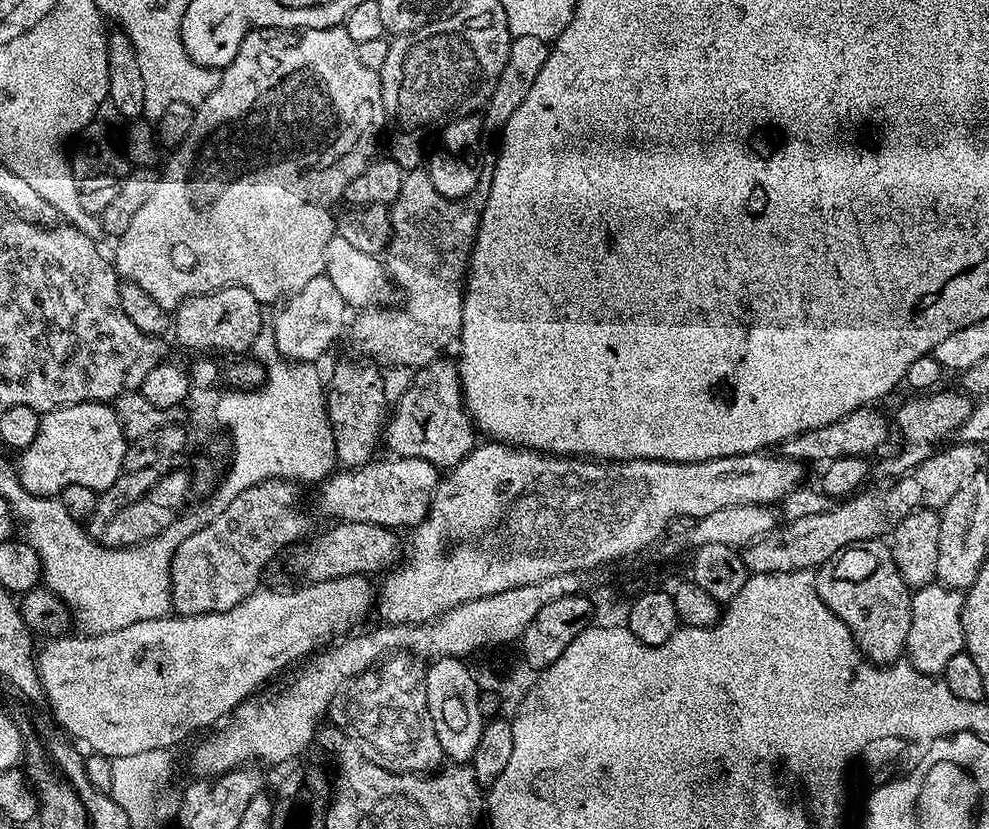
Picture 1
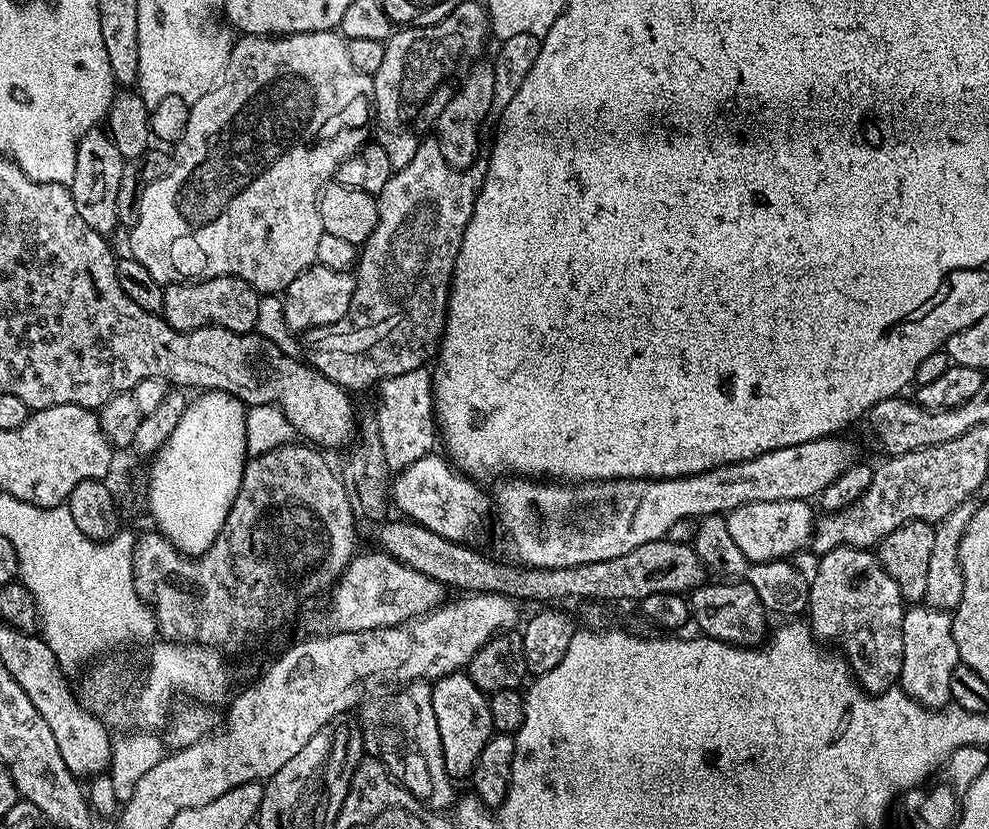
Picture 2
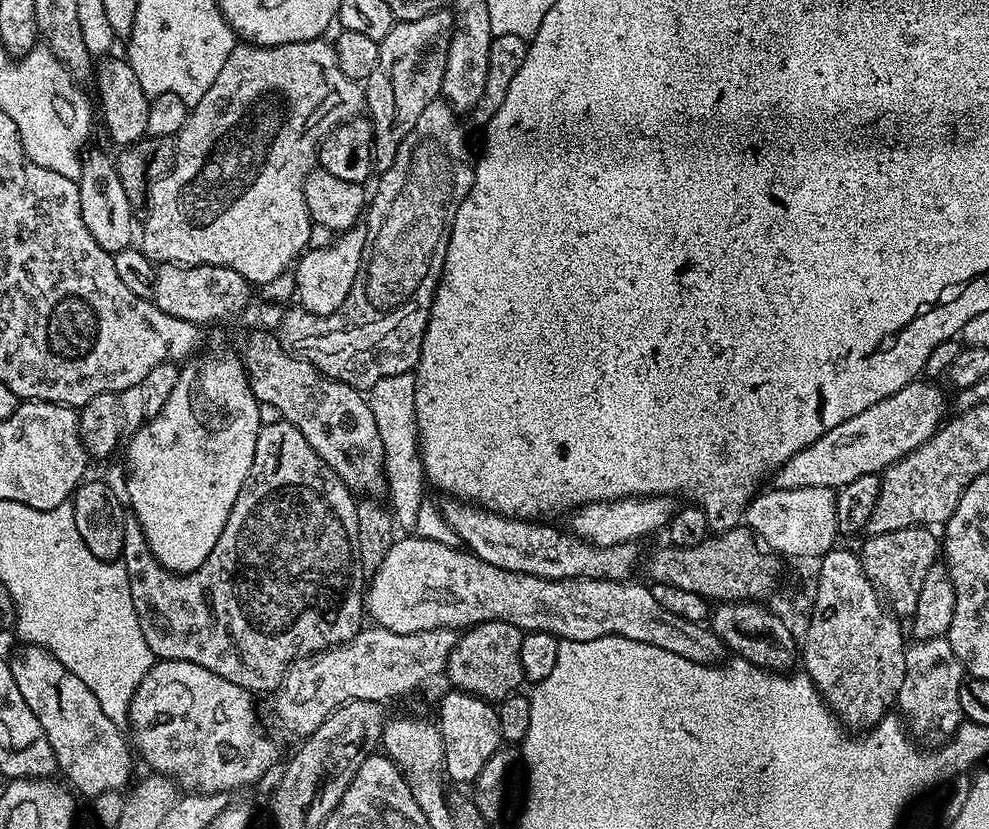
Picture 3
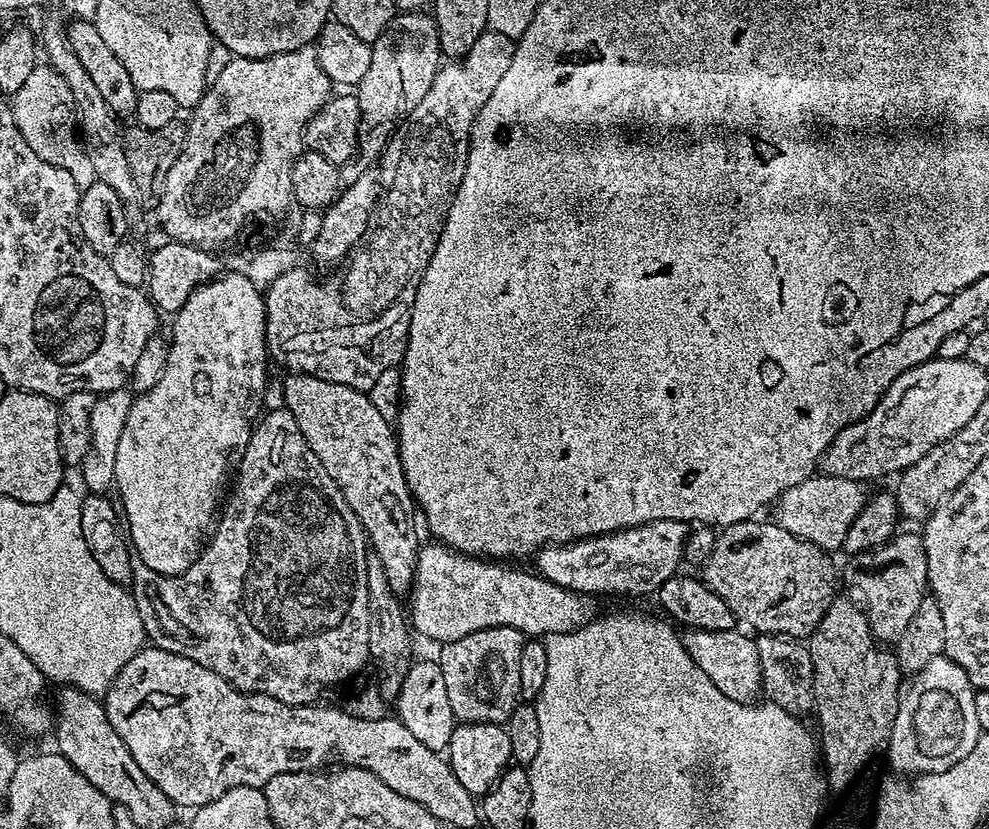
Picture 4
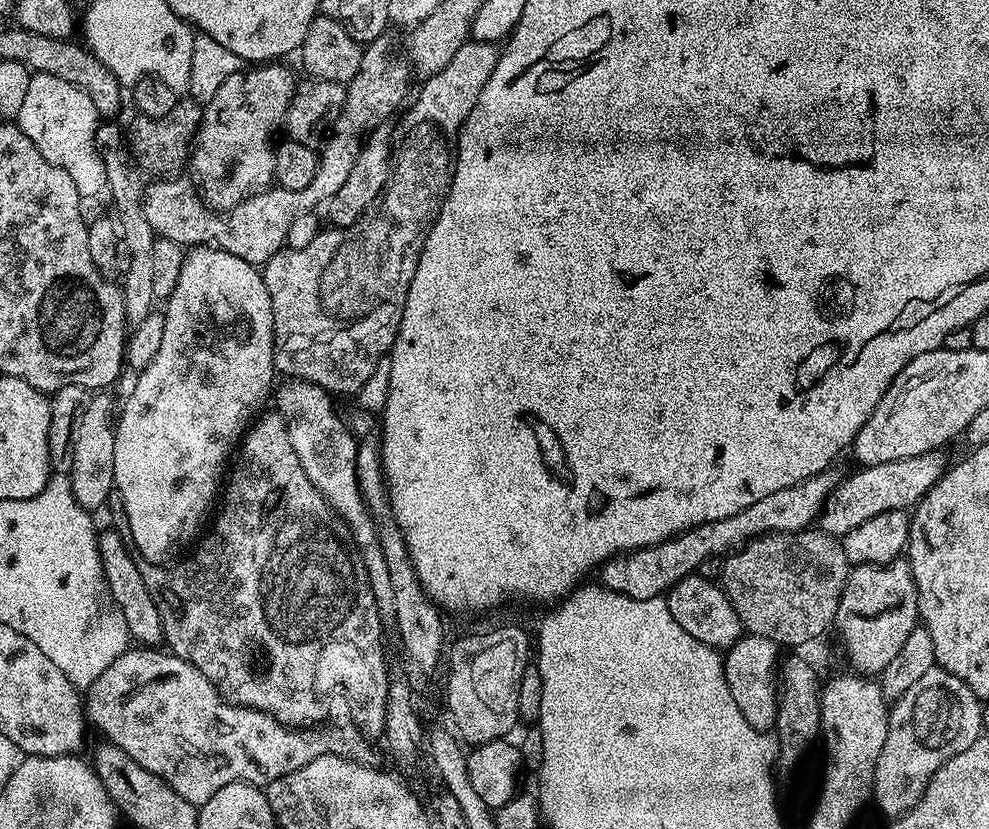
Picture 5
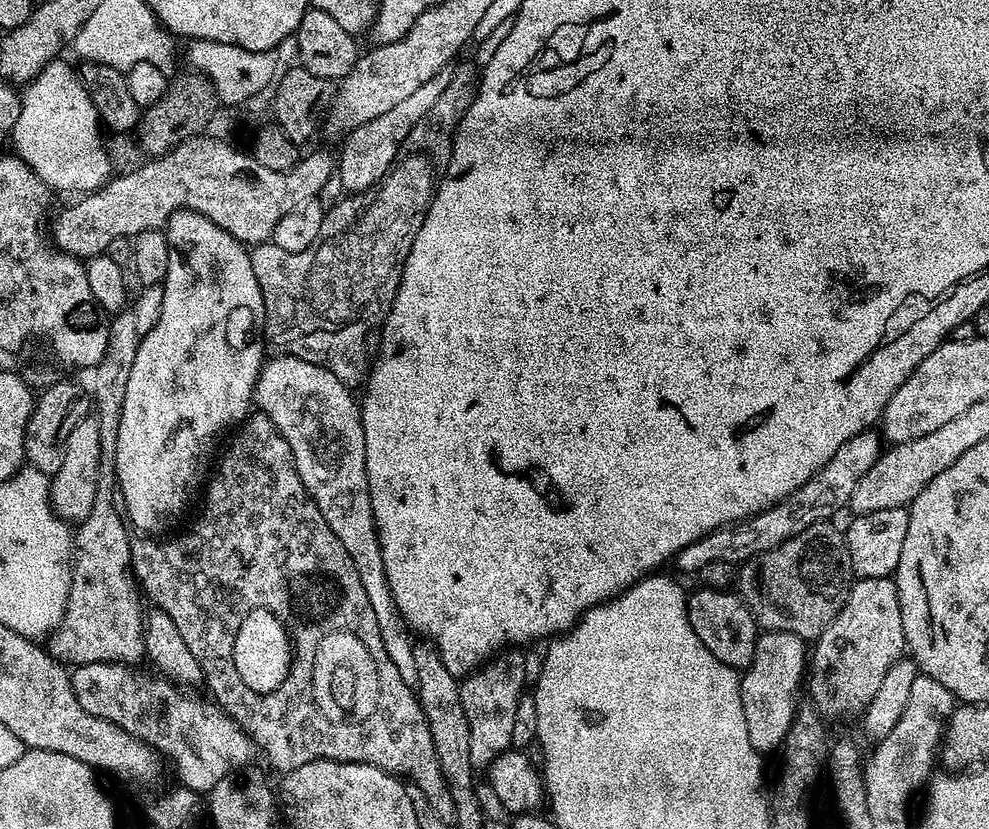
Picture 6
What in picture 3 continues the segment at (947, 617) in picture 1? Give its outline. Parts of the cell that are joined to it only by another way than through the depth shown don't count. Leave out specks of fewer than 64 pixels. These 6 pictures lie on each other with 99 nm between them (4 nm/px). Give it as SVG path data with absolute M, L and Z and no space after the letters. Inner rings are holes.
M935 636L929 640L916 640L915 642L909 643L907 645L904 657L906 658L906 678L902 678L902 690L900 691L898 697L898 709L900 708L899 715L903 717L906 721L906 727L913 737L917 741L923 742L925 740L925 745L928 746L940 746L945 742L952 739L952 736L959 730L962 721L964 720L964 715L962 714L962 706L958 706L958 686L960 685L961 680L964 679L966 673L960 663L960 659L954 654L954 650L950 646L950 642L944 636Z

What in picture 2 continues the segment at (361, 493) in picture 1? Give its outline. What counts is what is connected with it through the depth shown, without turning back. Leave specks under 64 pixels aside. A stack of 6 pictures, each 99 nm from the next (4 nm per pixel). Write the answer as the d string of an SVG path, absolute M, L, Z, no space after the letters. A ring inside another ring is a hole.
M429 454L397 471L390 480L390 500L401 517L407 518L413 524L426 526L426 530L434 530L434 534L442 534L447 540L471 541L471 536L479 530L490 512L486 506L483 492L476 486L477 481L461 474L443 455Z

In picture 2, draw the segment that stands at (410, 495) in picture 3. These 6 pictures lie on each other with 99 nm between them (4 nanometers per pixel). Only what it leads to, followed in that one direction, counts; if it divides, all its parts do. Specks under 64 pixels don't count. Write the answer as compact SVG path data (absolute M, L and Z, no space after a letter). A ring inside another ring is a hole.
M427 367L418 370L407 371L406 374L387 376L376 386L378 396L376 398L376 409L374 415L378 422L378 434L385 451L385 459L389 471L397 472L406 466L413 465L420 458L429 455L435 448L436 427L434 409L432 407L432 377Z

